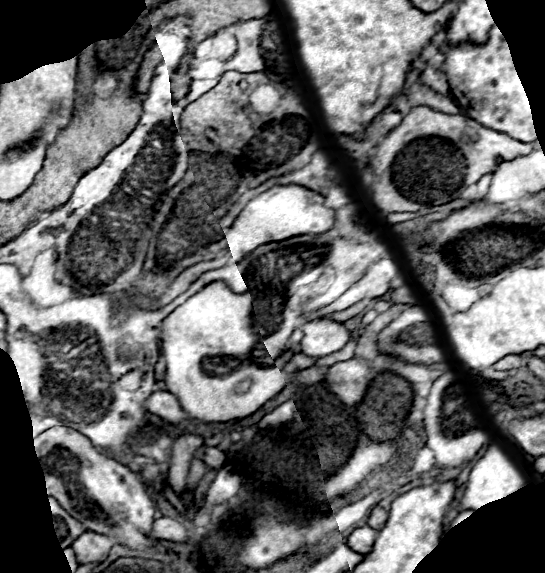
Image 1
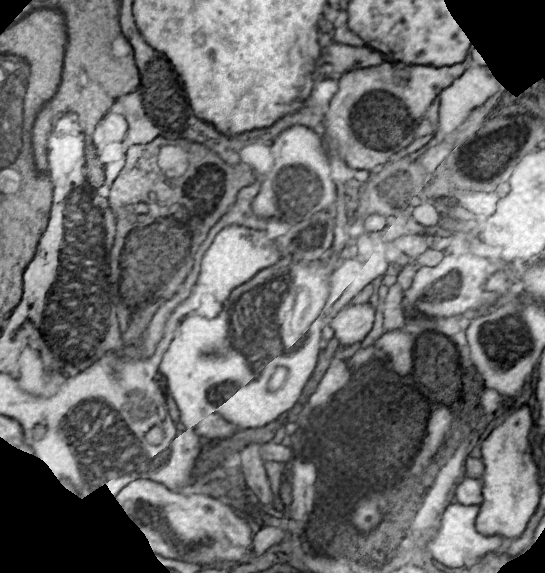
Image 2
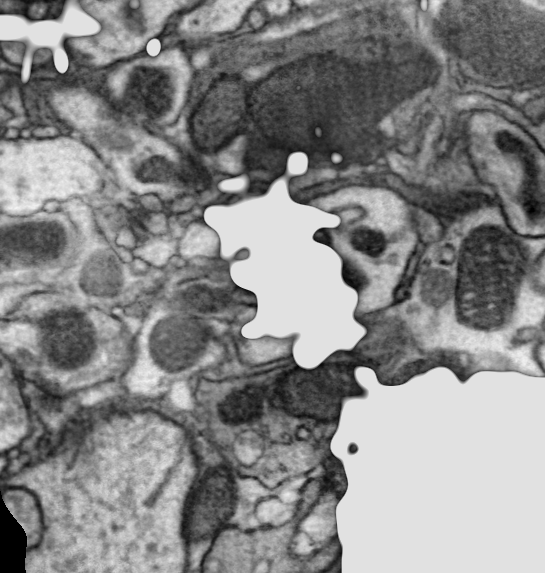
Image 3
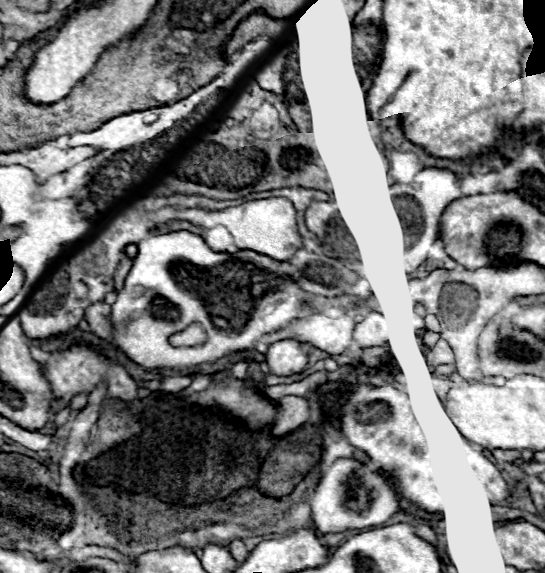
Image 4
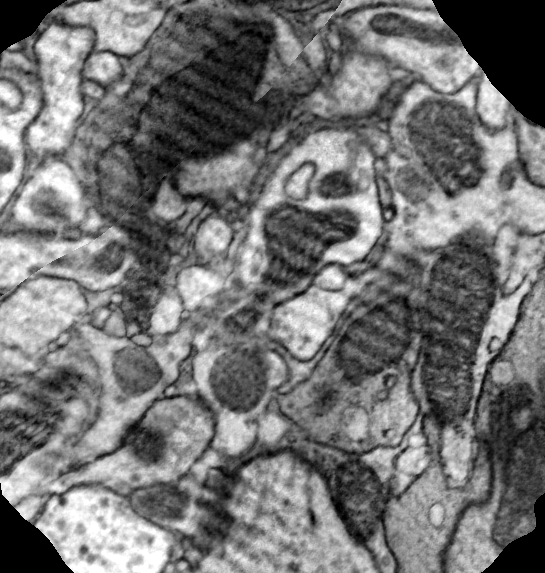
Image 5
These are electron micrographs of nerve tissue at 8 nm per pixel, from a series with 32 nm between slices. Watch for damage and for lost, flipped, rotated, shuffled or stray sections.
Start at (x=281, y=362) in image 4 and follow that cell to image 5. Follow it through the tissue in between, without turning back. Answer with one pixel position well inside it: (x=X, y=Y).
(x=211, y=238)

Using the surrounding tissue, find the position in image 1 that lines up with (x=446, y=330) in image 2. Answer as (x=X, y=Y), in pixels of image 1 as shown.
(x=413, y=376)

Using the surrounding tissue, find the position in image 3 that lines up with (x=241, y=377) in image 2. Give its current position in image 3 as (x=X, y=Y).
(x=341, y=240)

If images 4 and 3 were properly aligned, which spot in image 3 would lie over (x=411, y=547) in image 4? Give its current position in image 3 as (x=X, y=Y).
(x=92, y=44)

